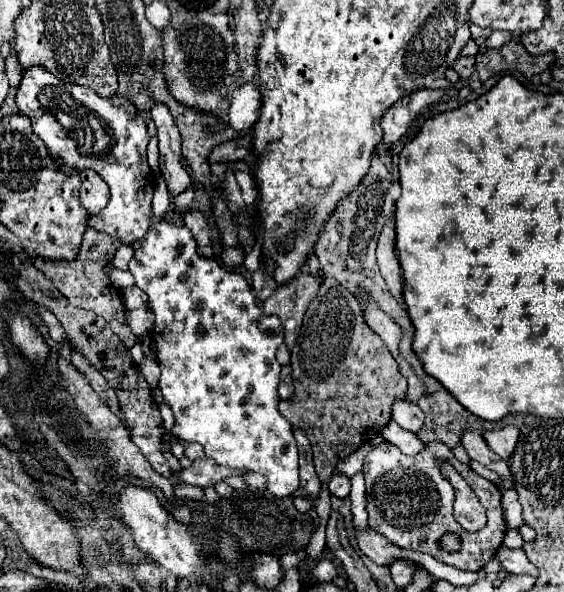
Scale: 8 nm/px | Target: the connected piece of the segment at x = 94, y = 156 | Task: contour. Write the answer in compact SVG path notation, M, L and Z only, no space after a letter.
M33 66L23 72L23 80L17 92L17 106L21 114L27 114L33 122L33 132L45 142L49 148L51 156L57 156L61 160L61 170L63 172L81 172L85 168L95 170L109 186L111 190L111 200L99 214L91 214L87 228L105 232L109 236L121 238L127 244L133 244L141 240L153 220L151 212L151 198L153 198L153 176L147 166L147 144L149 144L149 134L147 134L147 124L145 120L137 114L137 108L133 106L131 100L125 100L125 96L111 96L111 98L101 98L93 90L81 92L81 86L75 84L65 84L59 78L55 78L51 72L47 72L41 66Z

